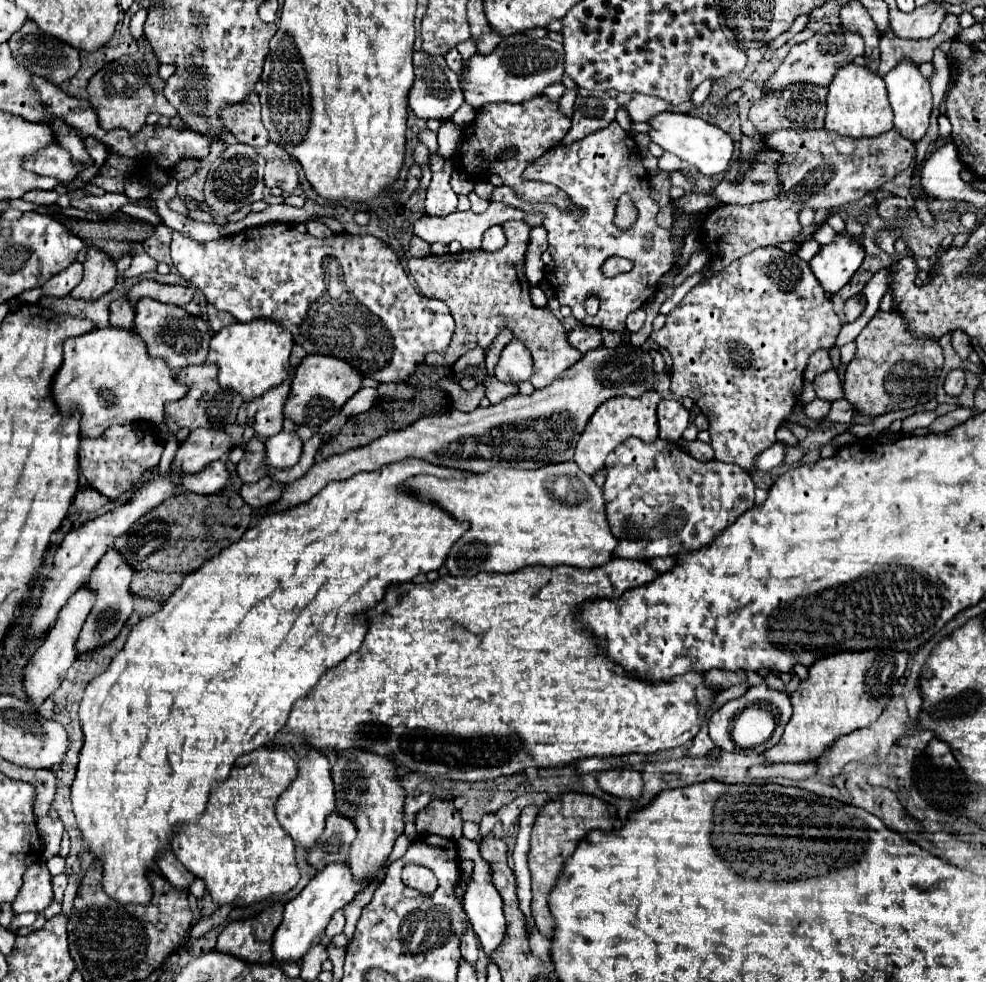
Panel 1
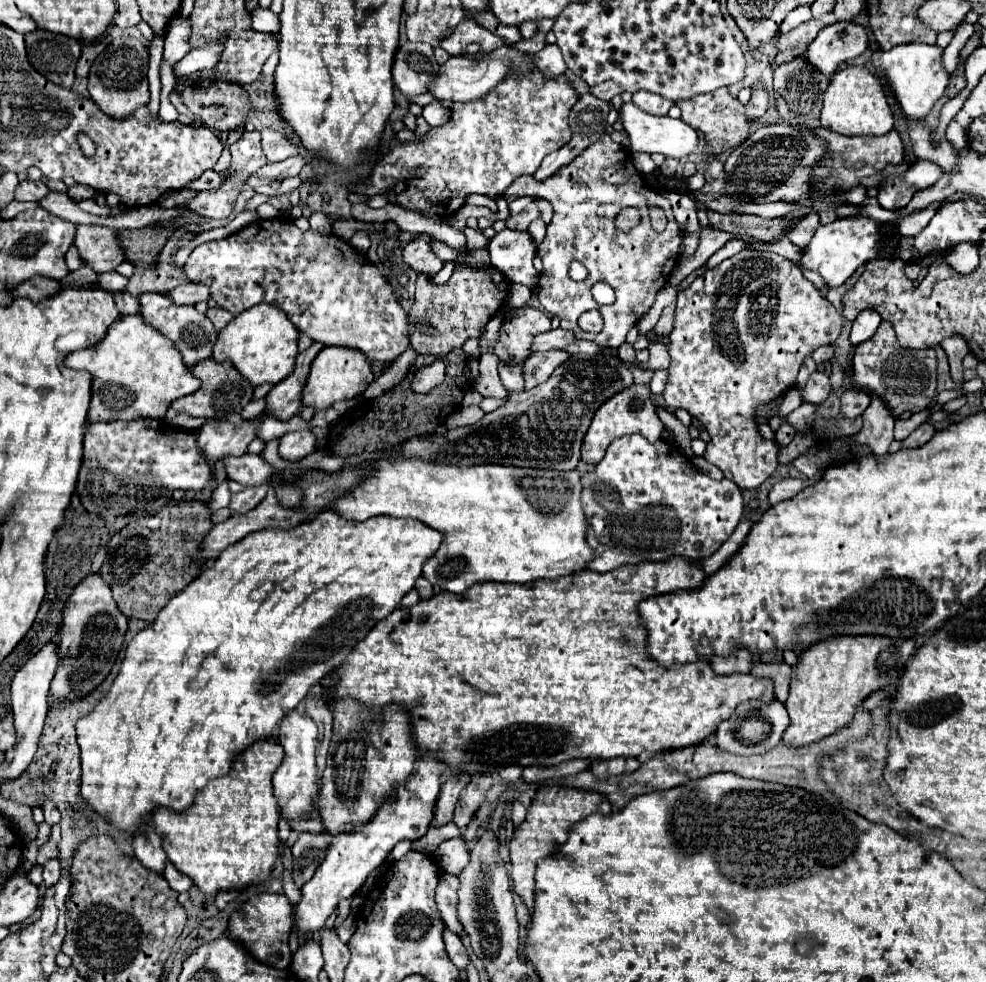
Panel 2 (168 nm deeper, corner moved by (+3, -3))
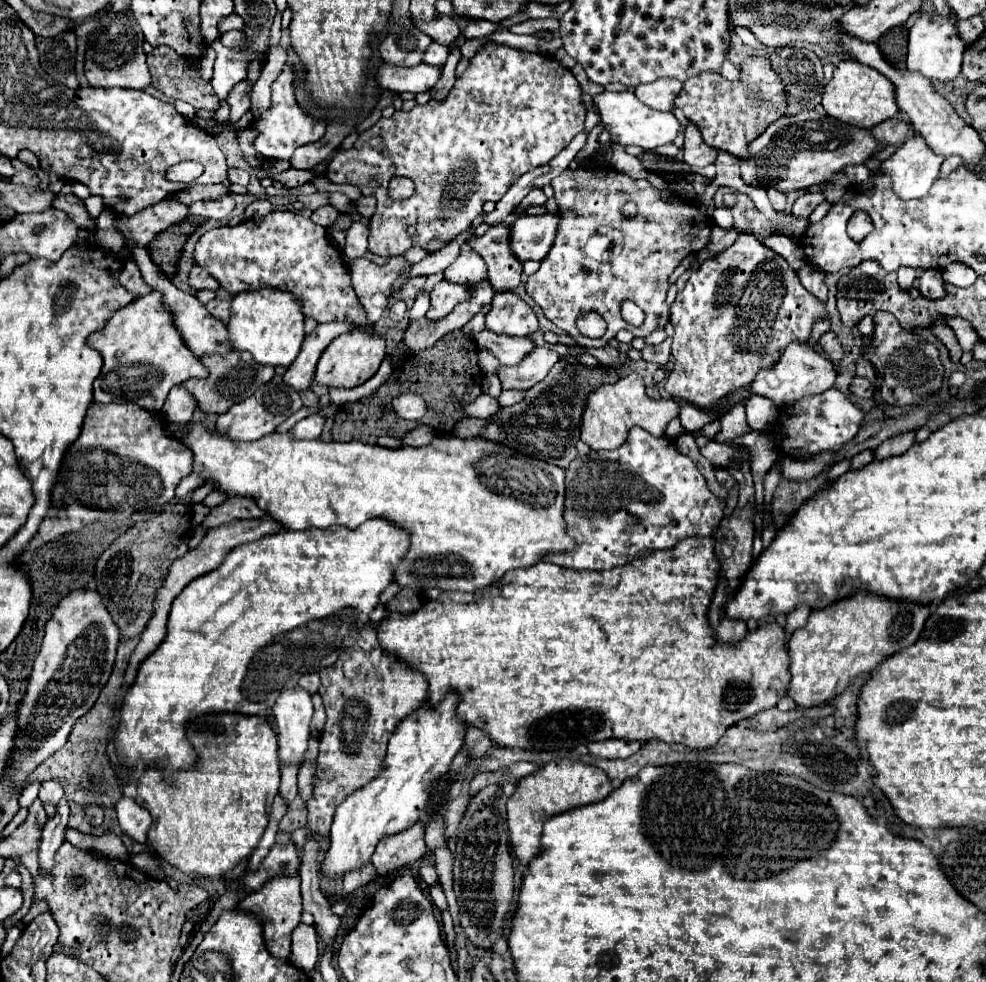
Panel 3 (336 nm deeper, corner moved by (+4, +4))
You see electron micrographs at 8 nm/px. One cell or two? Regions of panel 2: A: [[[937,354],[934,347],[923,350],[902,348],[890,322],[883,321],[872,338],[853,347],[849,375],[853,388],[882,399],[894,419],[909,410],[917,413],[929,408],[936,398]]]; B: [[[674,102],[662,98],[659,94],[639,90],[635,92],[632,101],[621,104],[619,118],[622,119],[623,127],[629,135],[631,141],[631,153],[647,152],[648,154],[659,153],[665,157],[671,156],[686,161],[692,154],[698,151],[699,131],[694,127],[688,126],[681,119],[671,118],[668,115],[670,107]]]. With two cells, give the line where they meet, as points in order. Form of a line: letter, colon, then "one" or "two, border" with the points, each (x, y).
A: one
B: two, border (631, 101), (644, 111), (654, 115), (667, 115)

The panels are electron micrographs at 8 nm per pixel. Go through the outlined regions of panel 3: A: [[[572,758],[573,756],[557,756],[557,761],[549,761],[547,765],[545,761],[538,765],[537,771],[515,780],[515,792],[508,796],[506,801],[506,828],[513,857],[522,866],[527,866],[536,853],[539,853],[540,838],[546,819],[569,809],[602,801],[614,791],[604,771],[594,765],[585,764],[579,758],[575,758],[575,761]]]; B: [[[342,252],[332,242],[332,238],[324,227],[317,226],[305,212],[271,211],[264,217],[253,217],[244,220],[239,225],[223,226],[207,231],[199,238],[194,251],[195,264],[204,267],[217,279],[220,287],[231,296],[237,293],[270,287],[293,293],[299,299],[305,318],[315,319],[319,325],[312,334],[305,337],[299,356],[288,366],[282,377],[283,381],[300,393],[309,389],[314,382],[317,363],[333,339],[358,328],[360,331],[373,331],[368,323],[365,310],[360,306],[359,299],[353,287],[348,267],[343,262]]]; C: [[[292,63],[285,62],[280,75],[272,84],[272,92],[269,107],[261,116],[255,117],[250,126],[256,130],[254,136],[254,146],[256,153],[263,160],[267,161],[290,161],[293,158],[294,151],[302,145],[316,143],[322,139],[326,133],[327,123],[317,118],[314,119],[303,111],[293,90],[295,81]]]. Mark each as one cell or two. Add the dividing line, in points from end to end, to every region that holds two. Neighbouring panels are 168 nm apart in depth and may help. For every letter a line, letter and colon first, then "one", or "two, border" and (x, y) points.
A: one
B: two, border (318, 323), (339, 319), (351, 321), (358, 327)
C: one

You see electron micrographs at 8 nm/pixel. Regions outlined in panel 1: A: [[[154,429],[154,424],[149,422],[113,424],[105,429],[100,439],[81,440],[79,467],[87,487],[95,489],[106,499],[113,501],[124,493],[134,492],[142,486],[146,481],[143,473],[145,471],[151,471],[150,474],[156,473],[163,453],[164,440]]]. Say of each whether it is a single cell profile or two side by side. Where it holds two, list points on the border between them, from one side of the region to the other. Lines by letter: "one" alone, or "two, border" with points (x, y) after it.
A: one

